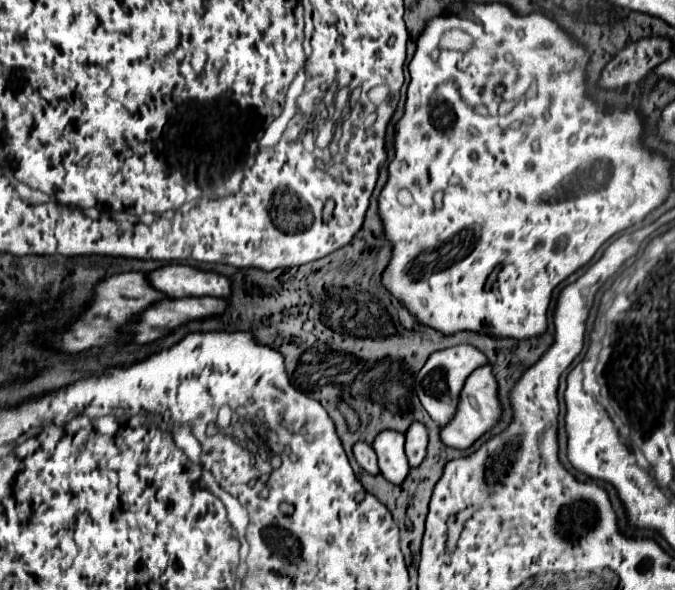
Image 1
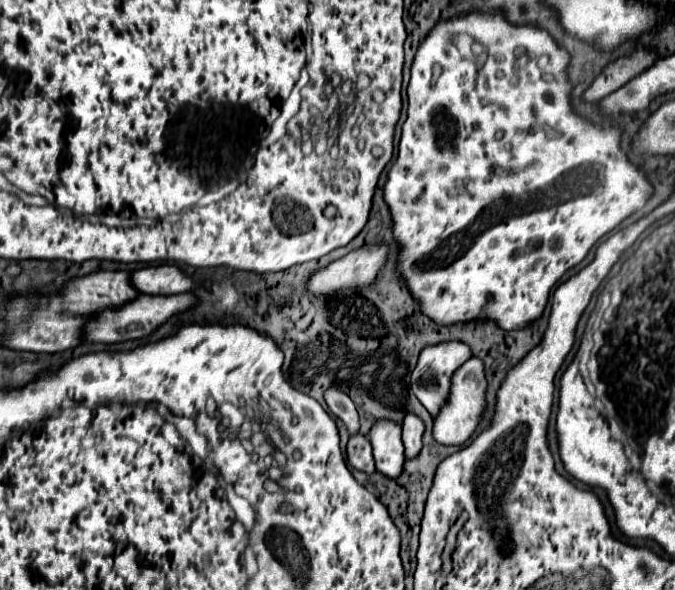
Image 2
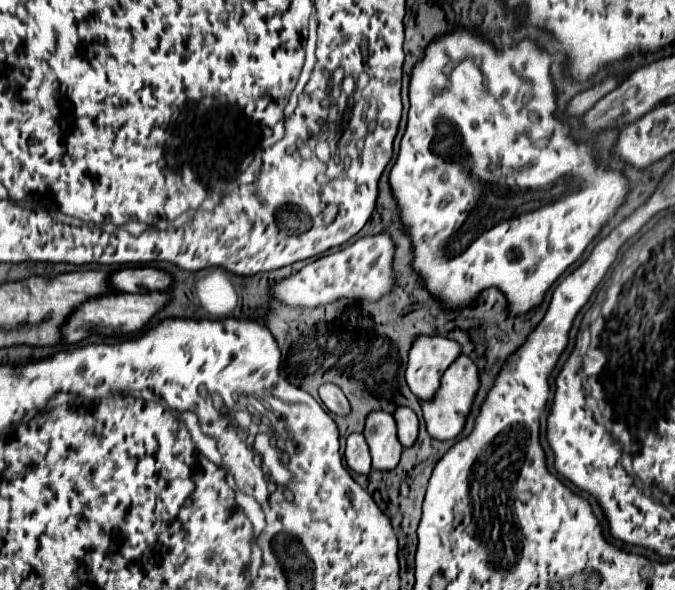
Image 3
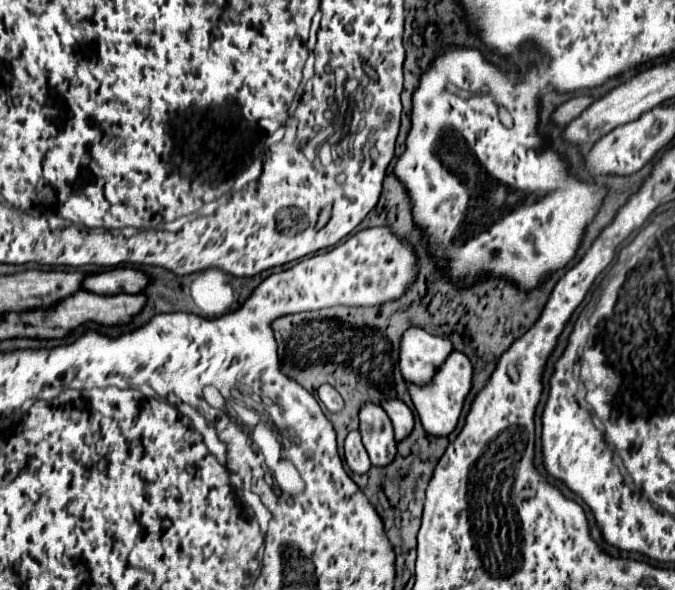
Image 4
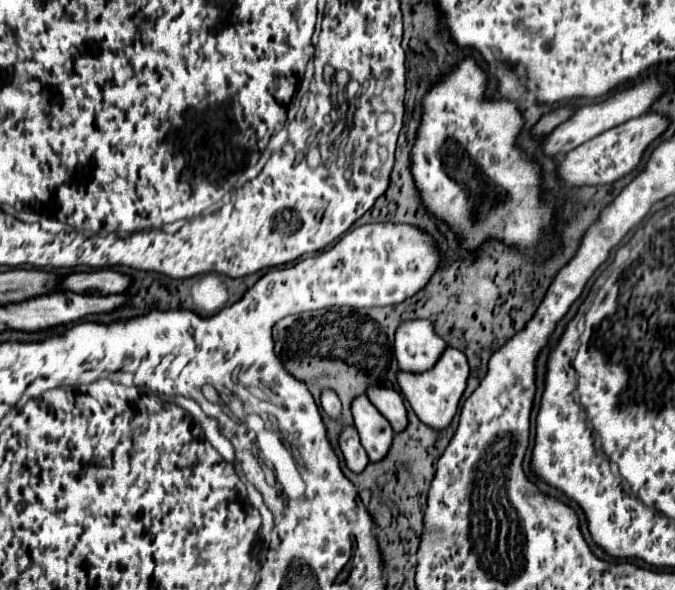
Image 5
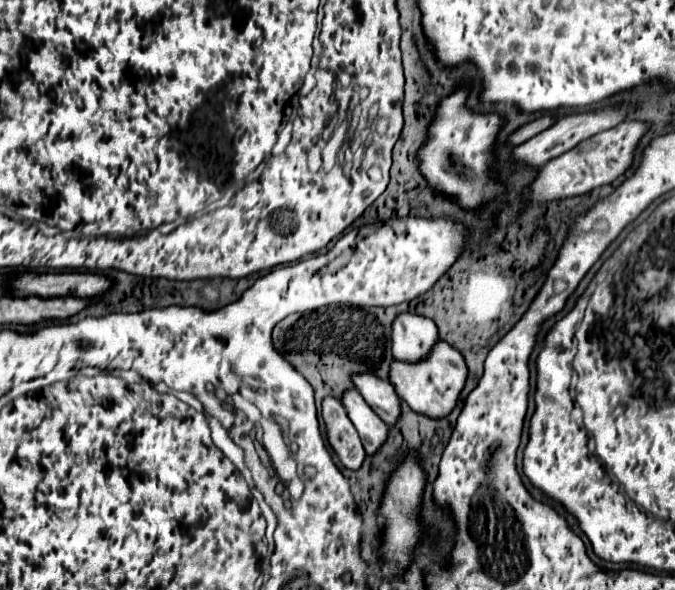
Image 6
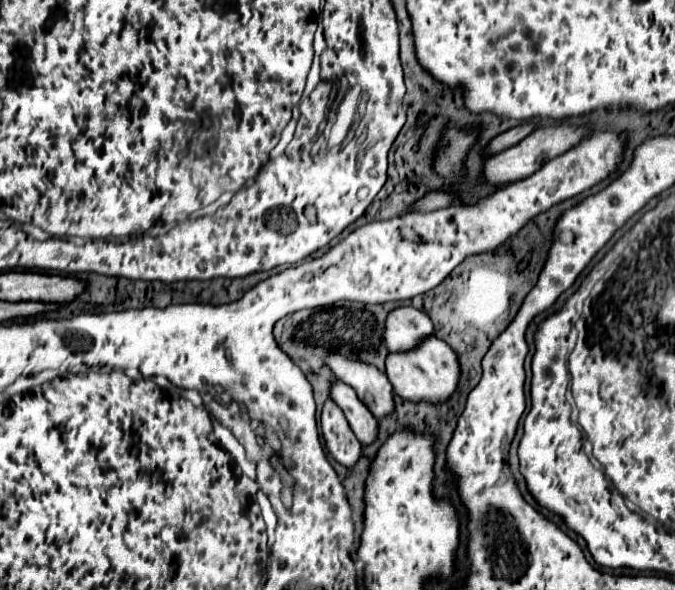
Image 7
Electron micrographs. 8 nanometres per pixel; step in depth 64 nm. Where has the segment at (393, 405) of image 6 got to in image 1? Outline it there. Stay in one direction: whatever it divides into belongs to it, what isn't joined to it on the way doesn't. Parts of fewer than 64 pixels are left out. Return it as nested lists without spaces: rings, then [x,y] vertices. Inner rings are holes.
[[[420,422],[410,424],[406,432],[406,456],[408,456],[410,466],[418,466],[424,460],[426,444],[428,444],[428,434],[426,434],[424,424]]]

